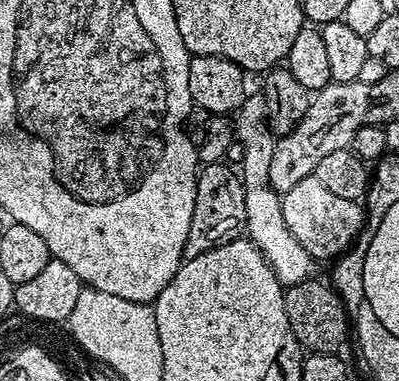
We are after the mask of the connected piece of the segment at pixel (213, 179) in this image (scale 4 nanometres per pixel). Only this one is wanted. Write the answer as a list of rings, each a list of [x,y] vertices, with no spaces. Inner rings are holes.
[[[223,160],[206,163],[198,171],[195,180],[193,220],[189,224],[189,232],[185,240],[184,259],[201,256],[201,252],[209,252],[223,242],[232,242],[240,237],[246,220],[245,194],[240,171]]]

